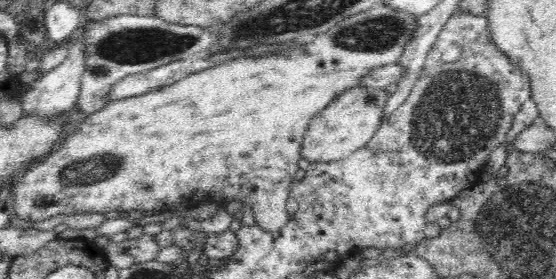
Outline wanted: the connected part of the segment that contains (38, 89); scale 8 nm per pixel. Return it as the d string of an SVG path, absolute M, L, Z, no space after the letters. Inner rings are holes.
M77 37L79 42L70 50L68 58L52 68L48 73L34 81L21 95L21 106L24 117L40 117L40 119L54 119L64 117L69 111L77 107L77 100L82 90L82 74L86 70L85 42Z

